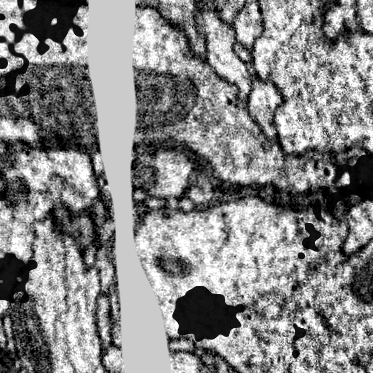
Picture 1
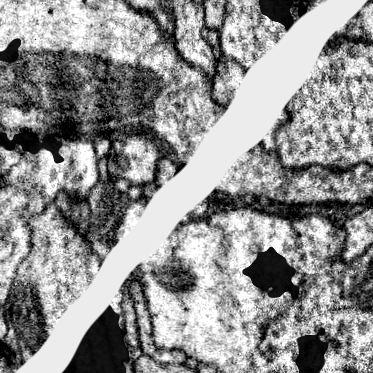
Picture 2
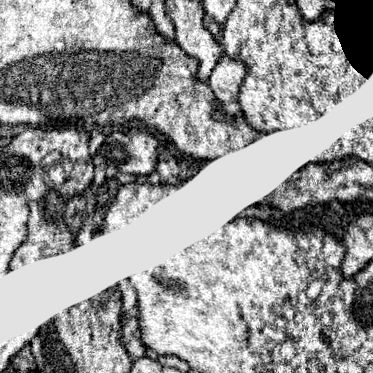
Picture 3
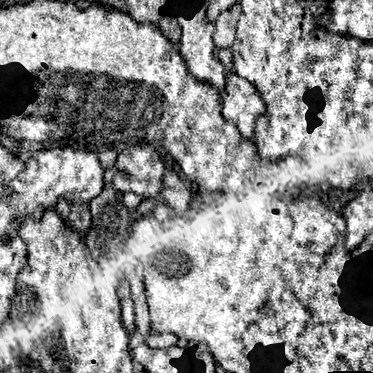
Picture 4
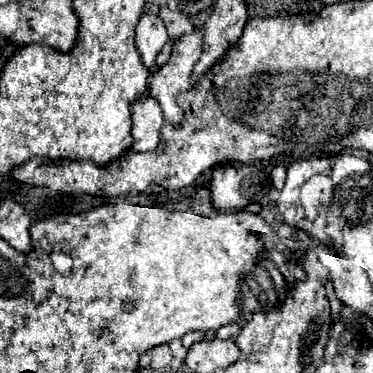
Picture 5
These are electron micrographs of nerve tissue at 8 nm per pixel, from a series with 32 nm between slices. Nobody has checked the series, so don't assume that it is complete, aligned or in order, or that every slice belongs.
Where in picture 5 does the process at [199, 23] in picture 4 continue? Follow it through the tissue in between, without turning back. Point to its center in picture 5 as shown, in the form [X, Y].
[164, 85]

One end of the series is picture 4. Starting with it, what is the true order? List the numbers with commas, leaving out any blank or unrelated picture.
4, 2, 1, 3, 5

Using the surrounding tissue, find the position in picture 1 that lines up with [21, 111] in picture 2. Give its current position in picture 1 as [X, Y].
[16, 121]

